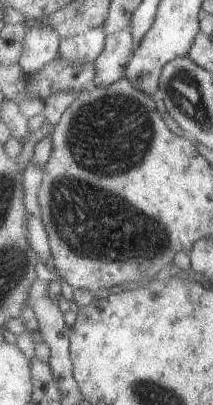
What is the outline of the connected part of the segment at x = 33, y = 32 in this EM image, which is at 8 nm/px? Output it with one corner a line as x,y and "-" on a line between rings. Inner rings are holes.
36,24
28,25
28,34
24,38
24,52
20,58
21,68
27,74
42,70
48,62
52,62
61,49
61,37
52,26

